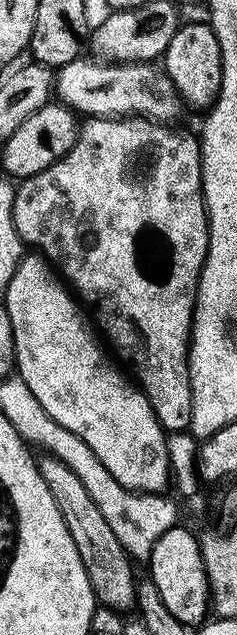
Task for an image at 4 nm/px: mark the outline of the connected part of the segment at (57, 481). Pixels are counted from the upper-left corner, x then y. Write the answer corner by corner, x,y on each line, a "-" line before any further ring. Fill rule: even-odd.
44,453
39,456
42,481
50,489
58,509
62,513
62,521
66,521
66,529
70,529
70,537
74,537
74,549
78,549
78,557
82,557
86,573
90,577
92,591
96,595
97,604
108,609
126,613
136,607
136,582
137,573
132,572
133,560
129,558
126,549
122,547
122,541
114,537
114,529
102,517
98,505
94,505
90,493
86,493
86,485
70,473
70,469
62,461
58,461
53,455

